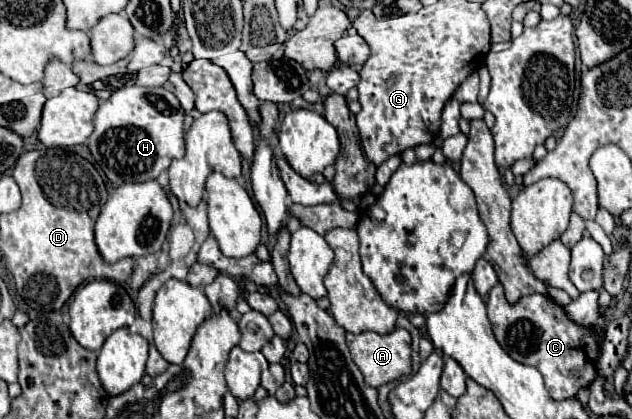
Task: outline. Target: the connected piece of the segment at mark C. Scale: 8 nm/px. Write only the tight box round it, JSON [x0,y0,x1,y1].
[487,284,601,400]

